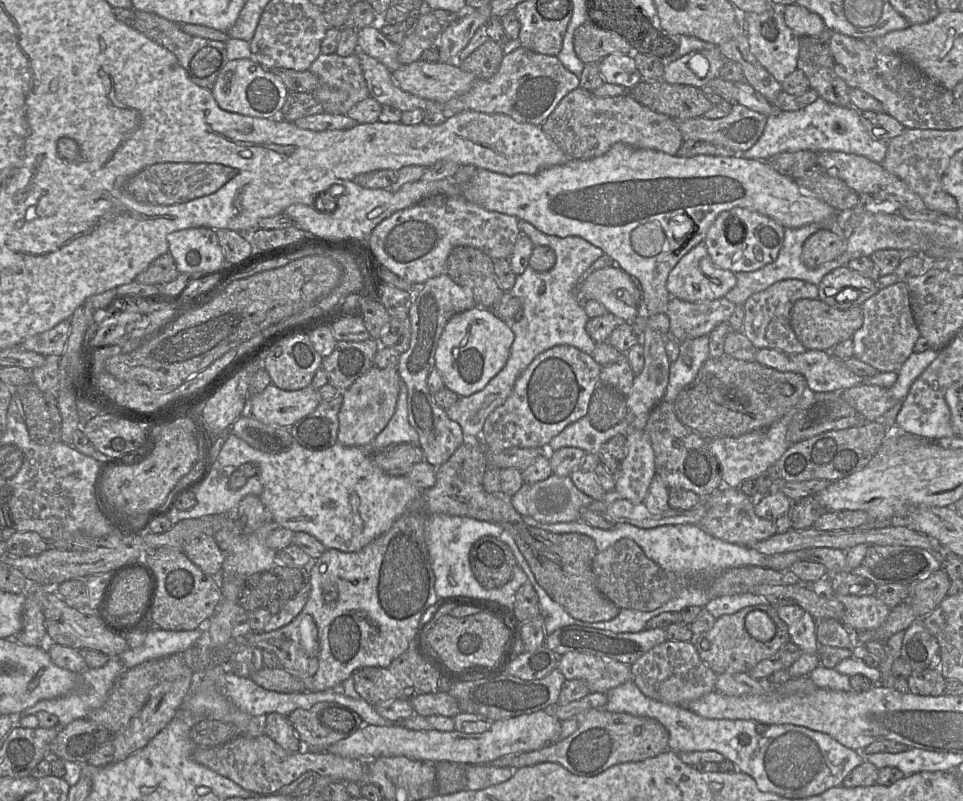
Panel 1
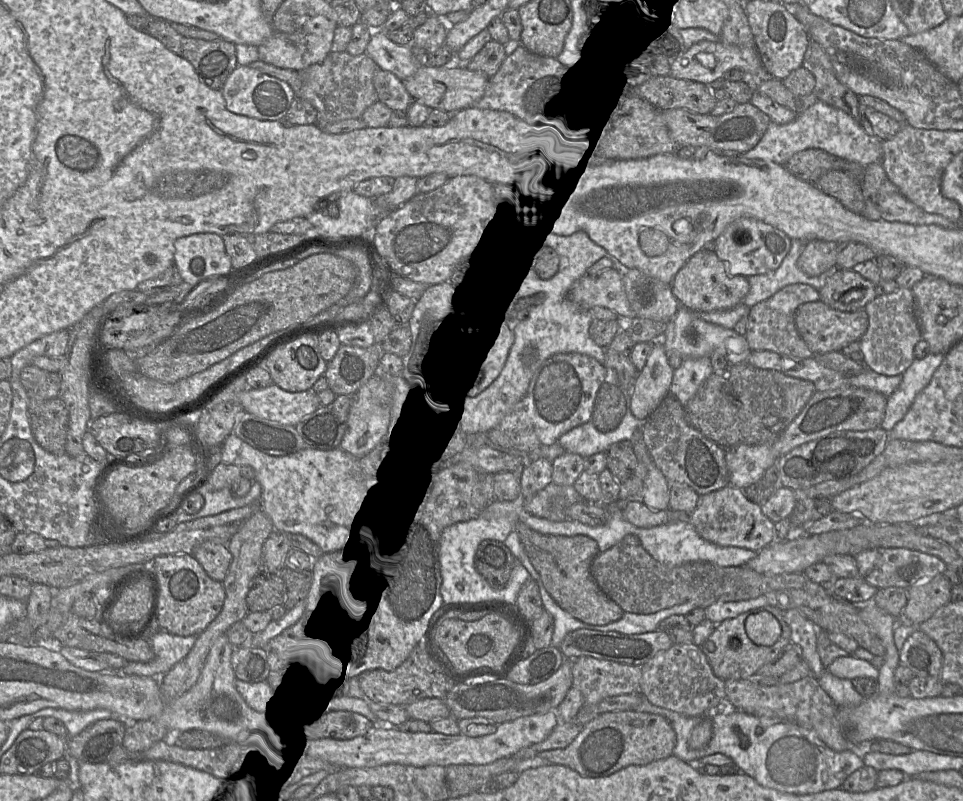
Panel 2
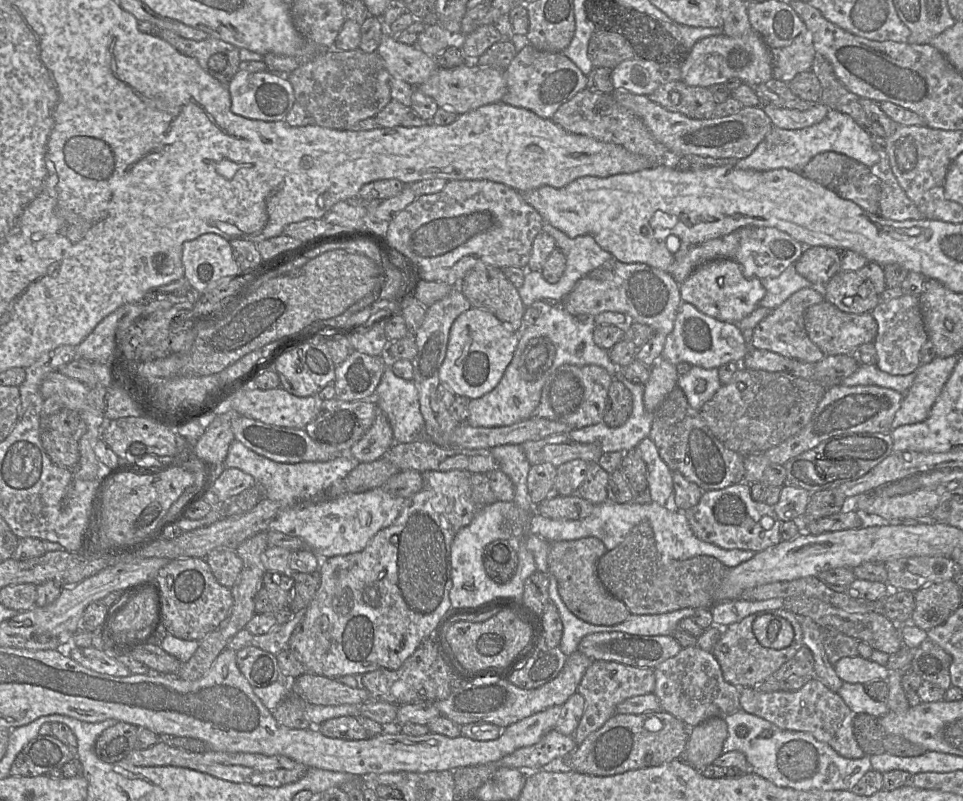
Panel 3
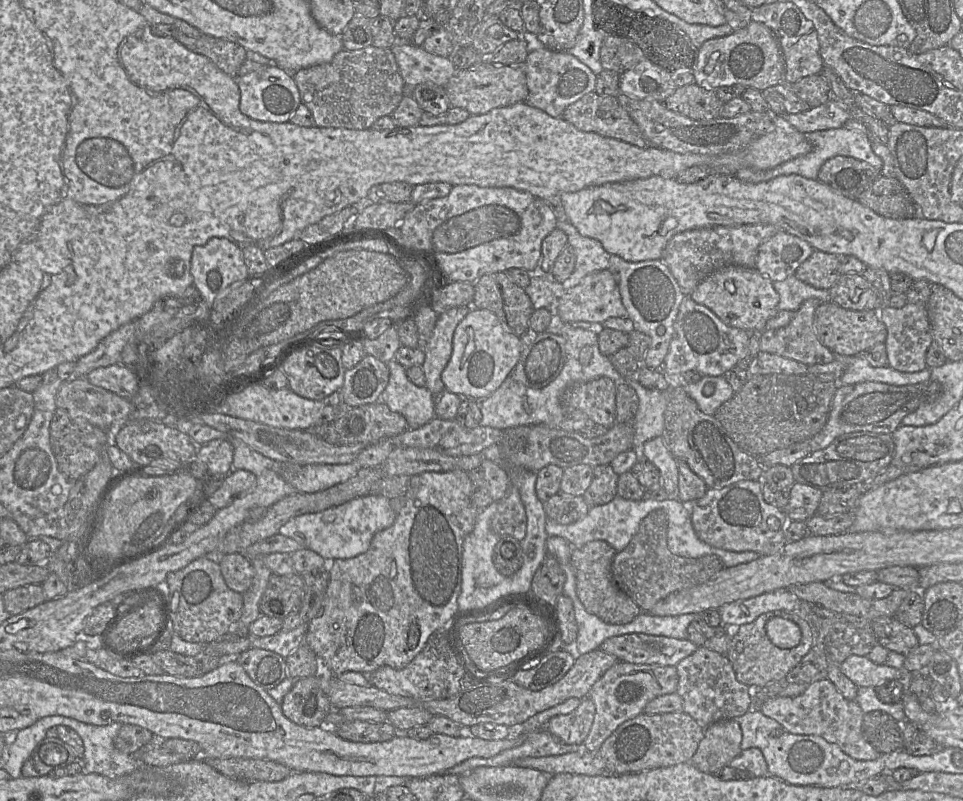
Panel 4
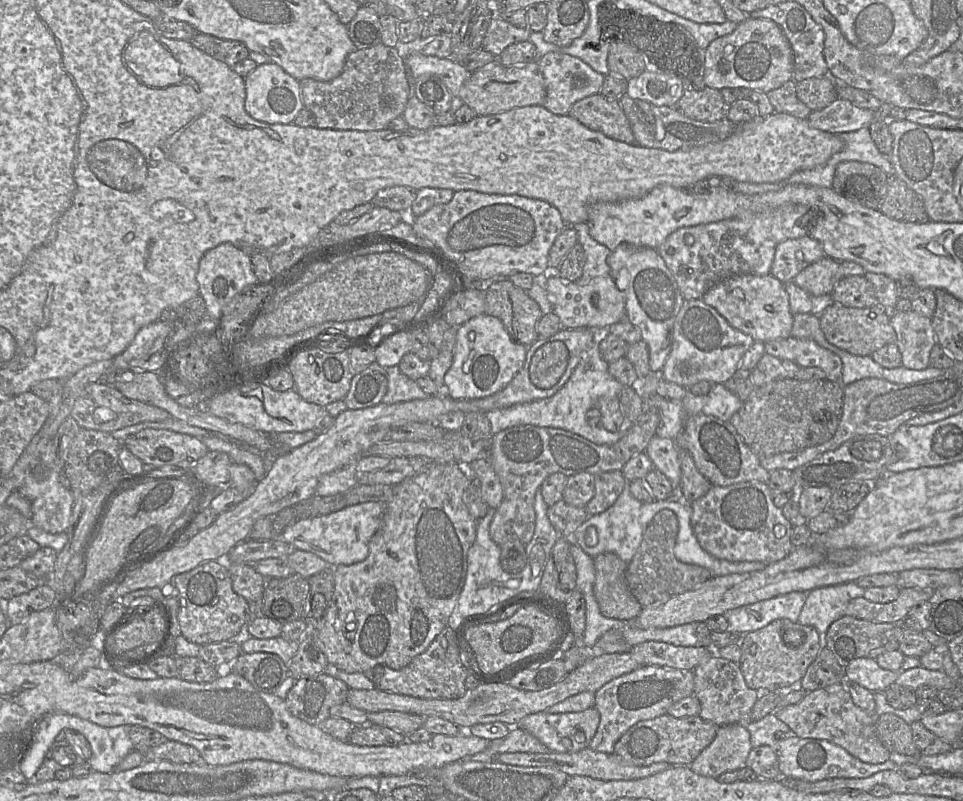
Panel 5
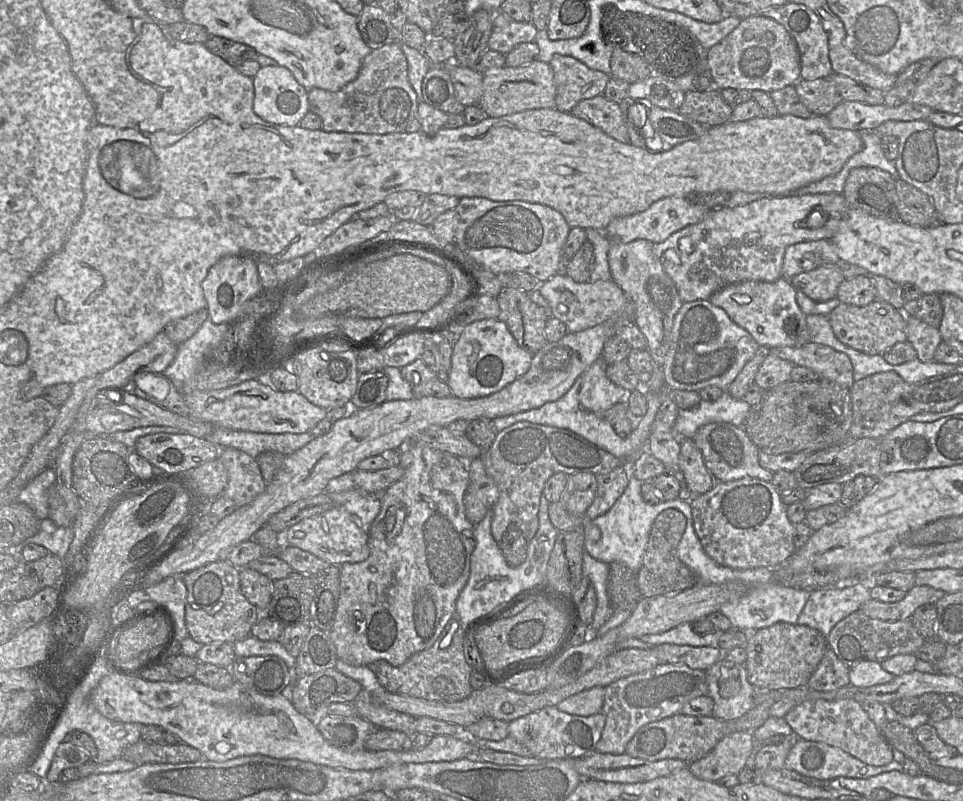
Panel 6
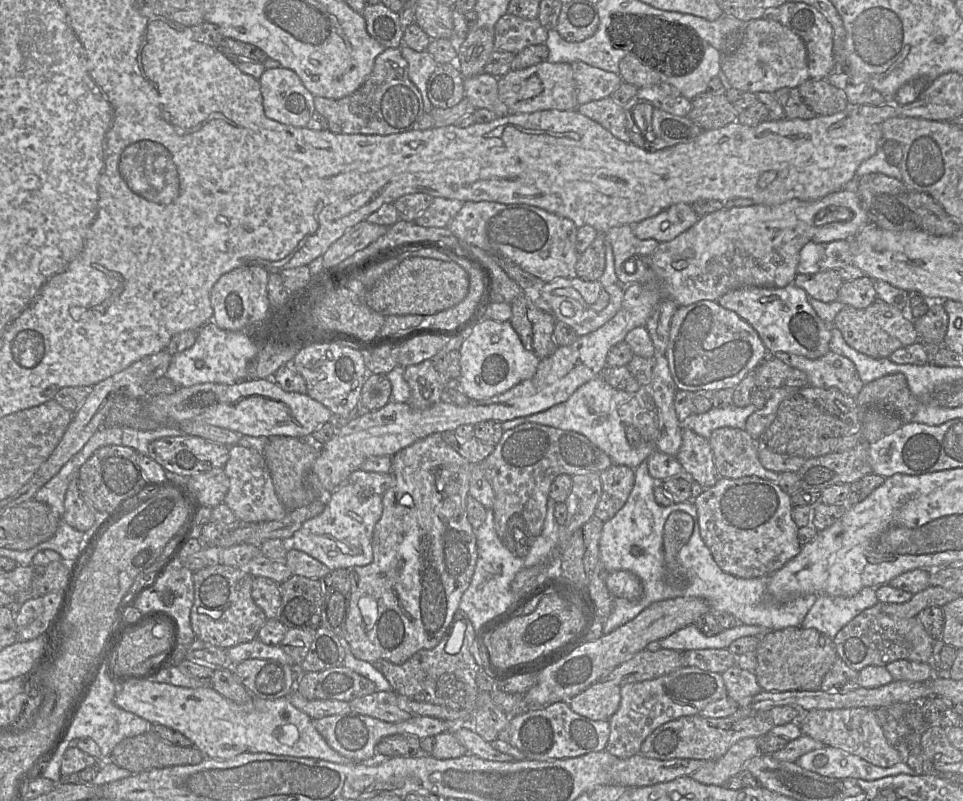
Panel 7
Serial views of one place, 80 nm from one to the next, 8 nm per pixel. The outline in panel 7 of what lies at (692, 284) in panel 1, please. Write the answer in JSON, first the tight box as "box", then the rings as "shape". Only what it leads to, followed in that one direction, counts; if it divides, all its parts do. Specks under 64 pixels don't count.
{"box":[718,283,832,359],"shape":[[[794,283],[785,287],[748,286],[733,289],[718,300],[718,304],[738,314],[759,334],[768,353],[788,352],[809,359],[817,359],[830,351],[832,337],[829,324],[815,312],[809,295]]]}

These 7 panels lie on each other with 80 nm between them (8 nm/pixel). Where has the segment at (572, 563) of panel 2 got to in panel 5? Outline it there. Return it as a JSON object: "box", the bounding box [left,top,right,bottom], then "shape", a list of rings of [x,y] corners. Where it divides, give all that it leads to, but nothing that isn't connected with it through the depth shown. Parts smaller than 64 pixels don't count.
{"box":[593,553,642,621],"shape":[[[614,553],[593,558],[595,566],[594,595],[601,613],[623,621],[634,621],[642,606],[626,581],[627,564]]]}

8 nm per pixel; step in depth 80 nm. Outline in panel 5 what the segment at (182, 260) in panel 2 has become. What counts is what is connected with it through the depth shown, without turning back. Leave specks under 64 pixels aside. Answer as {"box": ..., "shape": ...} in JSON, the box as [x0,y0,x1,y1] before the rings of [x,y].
{"box":[196,243,259,320],"shape":[[[222,243],[204,254],[199,264],[196,280],[199,295],[204,299],[206,306],[205,318],[214,320],[220,320],[224,307],[236,295],[259,283],[253,272],[250,255],[231,243]]]}

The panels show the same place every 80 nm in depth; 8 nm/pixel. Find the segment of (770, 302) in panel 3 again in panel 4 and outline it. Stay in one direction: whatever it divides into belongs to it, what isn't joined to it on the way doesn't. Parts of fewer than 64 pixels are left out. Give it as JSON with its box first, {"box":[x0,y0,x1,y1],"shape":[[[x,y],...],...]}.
{"box":[773,275,830,313],"shape":[[[795,275],[788,276],[783,281],[773,282],[773,287],[779,294],[779,310],[788,310],[794,313],[801,304],[810,298],[817,298],[822,303],[830,301],[829,289],[815,288]]]}

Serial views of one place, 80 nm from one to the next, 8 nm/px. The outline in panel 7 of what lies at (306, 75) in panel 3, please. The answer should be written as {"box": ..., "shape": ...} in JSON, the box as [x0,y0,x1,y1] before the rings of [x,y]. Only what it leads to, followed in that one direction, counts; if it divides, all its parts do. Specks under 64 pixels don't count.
{"box":[314,48,426,135],"shape":[[[386,48],[375,59],[374,67],[362,84],[351,95],[341,99],[314,97],[315,112],[324,116],[328,121],[328,130],[338,134],[390,135],[412,131],[426,113],[422,95],[418,88],[411,83],[408,76],[408,62],[399,48]]]}

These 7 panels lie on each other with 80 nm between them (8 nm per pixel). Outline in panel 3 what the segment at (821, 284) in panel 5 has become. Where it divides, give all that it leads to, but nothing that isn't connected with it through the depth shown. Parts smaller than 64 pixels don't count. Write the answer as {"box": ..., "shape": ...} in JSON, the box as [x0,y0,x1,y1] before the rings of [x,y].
{"box":[794,246,841,285],"shape":[[[805,246],[794,266],[808,281],[824,285],[841,270],[838,250],[826,246]]]}

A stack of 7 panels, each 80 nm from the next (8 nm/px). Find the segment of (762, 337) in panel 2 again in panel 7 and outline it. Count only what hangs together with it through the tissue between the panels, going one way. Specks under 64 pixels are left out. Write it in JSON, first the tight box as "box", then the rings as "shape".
{"box":[771,351,864,398],"shape":[[[829,351],[817,359],[776,352],[771,354],[791,368],[804,371],[808,376],[808,385],[817,388],[836,388],[842,393],[856,398],[864,383],[861,381],[853,362],[847,357]]]}

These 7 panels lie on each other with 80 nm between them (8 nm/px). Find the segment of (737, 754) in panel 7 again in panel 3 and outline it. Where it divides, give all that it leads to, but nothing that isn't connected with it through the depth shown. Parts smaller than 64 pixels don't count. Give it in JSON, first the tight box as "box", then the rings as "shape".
{"box":[680,718,728,770],"shape":[[[711,718],[690,730],[689,740],[680,759],[701,770],[712,765],[722,753],[728,736],[724,718]]]}

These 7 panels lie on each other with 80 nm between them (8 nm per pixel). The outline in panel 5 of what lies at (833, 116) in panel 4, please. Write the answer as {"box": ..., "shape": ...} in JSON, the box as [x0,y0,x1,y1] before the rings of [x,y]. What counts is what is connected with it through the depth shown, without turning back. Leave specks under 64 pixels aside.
{"box":[807,98,905,134],"shape":[[[837,98],[827,107],[812,111],[807,120],[813,128],[840,134],[869,128],[877,120],[905,120],[904,111],[905,109],[895,109],[892,117],[889,115],[887,119],[881,119],[879,111],[860,108],[849,100]]]}

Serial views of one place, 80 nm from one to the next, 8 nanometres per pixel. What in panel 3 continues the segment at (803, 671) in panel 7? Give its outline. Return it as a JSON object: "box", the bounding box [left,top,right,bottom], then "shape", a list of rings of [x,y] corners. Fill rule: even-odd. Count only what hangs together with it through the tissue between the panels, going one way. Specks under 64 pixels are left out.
{"box":[711,609,804,688],"shape":[[[785,609],[765,610],[749,615],[738,623],[731,624],[721,634],[721,638],[713,647],[711,653],[721,666],[724,679],[738,688],[755,688],[765,680],[771,678],[784,663],[791,660],[798,650],[804,646],[802,627],[796,618],[796,614]],[[763,615],[776,615],[787,620],[794,629],[794,640],[790,646],[776,650],[763,647],[755,637],[752,624],[754,620]]]}

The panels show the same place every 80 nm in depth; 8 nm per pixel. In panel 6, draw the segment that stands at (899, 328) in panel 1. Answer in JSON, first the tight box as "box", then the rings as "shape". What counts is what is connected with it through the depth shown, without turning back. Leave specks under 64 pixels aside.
{"box":[906,316,942,363],"shape":[[[915,316],[906,317],[907,341],[914,347],[917,359],[927,363],[934,360],[936,348],[942,342],[939,330]]]}

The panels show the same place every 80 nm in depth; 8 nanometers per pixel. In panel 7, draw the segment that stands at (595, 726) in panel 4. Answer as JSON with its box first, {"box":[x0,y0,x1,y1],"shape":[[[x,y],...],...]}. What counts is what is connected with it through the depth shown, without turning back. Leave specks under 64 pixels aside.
{"box":[605,666,727,759],"shape":[[[691,666],[681,667],[655,679],[625,684],[621,686],[620,705],[608,720],[610,734],[605,751],[619,759],[638,755],[644,740],[658,727],[684,716],[700,715],[707,705],[725,697],[727,690],[722,674]]]}

